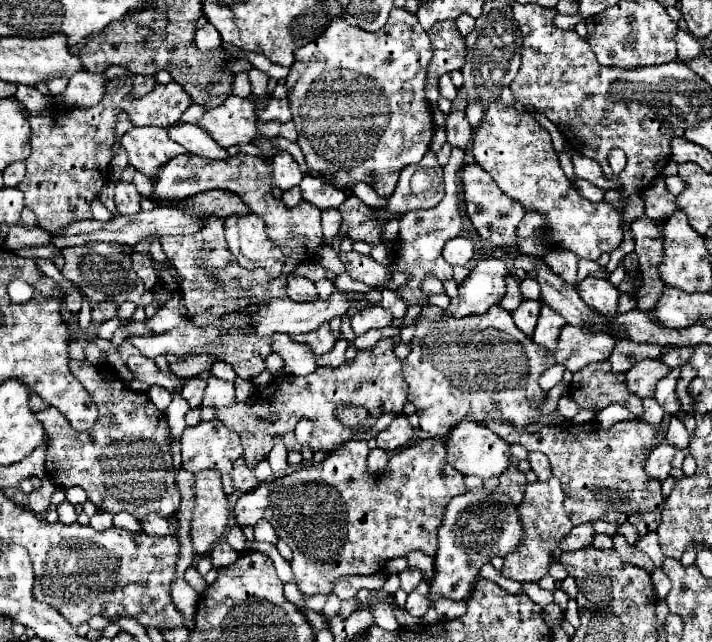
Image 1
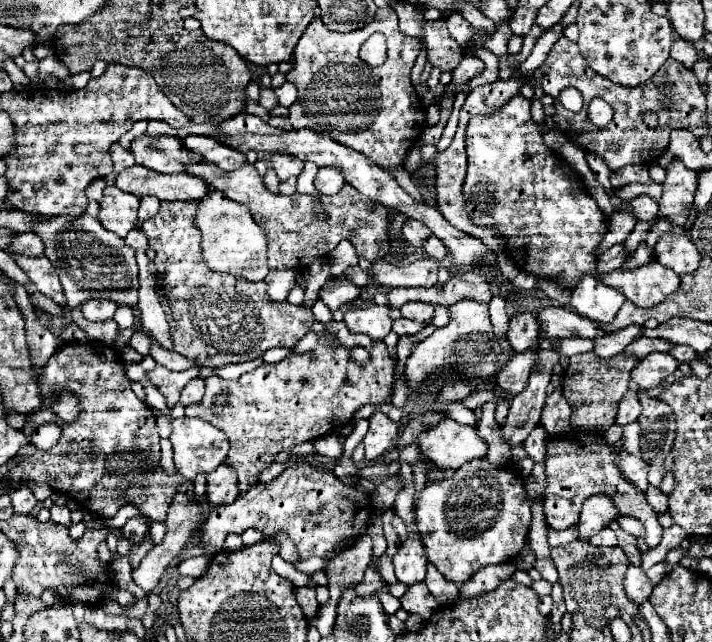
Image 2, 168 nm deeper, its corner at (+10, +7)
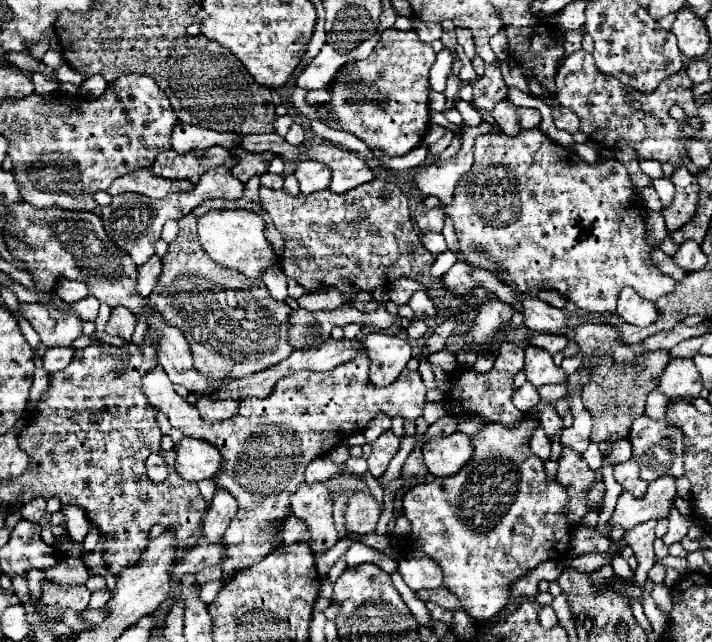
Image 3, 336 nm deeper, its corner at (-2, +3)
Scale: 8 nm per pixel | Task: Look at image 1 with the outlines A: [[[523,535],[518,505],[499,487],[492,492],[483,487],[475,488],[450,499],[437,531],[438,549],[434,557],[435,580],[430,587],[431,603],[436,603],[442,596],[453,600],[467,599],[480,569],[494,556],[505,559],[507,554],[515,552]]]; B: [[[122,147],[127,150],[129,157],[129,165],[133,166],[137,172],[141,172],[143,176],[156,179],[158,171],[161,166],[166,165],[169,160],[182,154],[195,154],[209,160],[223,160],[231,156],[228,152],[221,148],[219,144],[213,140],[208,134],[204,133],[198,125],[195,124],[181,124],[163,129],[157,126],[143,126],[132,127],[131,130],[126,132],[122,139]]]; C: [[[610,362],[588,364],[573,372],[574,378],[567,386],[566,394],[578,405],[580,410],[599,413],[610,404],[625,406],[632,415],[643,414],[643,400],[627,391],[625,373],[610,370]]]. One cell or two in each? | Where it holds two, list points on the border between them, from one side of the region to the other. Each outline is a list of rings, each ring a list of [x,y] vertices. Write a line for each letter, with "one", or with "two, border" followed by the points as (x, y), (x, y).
A: one
B: two, border (167, 129), (167, 134), (189, 152)
C: one

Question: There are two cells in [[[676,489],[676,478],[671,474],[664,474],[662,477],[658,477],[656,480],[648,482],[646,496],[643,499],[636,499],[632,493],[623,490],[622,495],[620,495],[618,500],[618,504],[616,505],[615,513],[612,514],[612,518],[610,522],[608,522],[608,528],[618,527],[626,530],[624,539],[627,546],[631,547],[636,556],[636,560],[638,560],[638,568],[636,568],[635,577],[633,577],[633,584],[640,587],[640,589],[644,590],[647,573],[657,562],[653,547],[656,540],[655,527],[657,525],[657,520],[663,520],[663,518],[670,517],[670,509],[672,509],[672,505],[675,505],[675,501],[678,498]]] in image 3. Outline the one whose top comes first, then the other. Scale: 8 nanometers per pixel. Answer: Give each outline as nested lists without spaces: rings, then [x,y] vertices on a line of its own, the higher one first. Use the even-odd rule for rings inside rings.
[[[664,474],[648,482],[643,499],[636,499],[632,493],[623,490],[607,527],[628,530],[645,521],[669,518],[670,509],[678,498],[676,489],[676,478],[671,474]]]
[[[649,520],[635,525],[634,528],[628,529],[624,533],[627,546],[631,547],[636,560],[638,560],[638,568],[636,568],[635,577],[633,577],[633,584],[643,590],[644,585],[646,585],[647,573],[657,562],[653,547],[656,540],[656,525],[657,520]]]

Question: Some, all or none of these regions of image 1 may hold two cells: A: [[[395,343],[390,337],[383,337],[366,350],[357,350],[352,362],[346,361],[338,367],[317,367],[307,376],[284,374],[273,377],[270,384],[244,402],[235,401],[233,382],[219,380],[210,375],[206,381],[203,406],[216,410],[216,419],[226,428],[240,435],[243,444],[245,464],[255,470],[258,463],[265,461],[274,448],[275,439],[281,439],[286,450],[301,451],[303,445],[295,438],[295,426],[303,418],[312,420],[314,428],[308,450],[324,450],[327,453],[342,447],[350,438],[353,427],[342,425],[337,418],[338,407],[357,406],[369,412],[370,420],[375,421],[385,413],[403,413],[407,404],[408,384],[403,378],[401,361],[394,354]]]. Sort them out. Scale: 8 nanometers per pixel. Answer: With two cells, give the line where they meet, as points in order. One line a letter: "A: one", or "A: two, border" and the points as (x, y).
A: one

